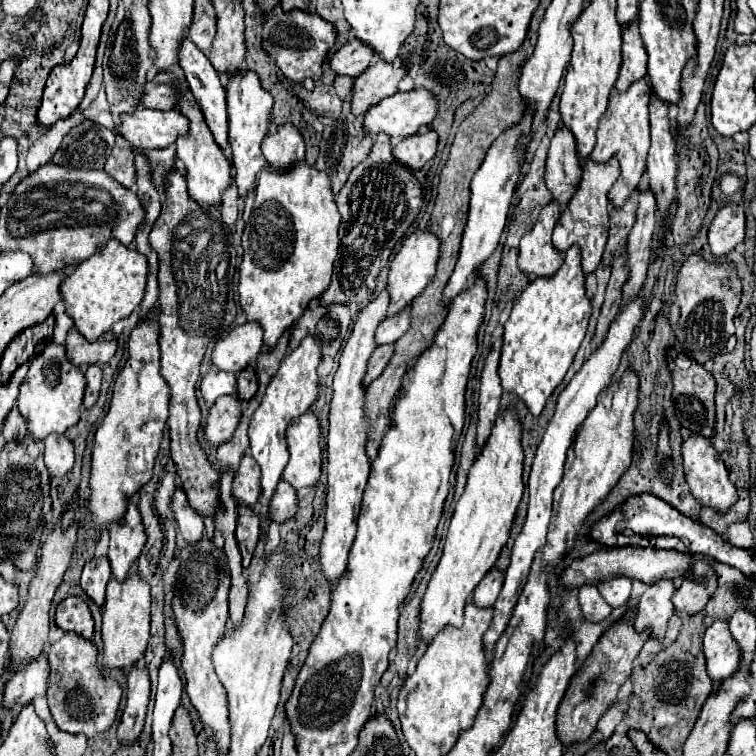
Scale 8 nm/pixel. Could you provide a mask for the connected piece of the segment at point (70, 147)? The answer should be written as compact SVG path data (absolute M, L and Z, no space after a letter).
M83 120L63 138L59 150L53 156L53 164L65 168L103 170L105 160L111 154L111 146L115 146L113 130L91 120Z

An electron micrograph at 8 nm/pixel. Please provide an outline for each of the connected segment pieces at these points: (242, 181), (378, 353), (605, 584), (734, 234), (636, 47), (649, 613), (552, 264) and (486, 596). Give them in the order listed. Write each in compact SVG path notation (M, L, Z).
M237 70L229 74L227 82L227 114L229 114L229 144L233 148L233 166L235 166L235 182L239 186L239 194L247 196L253 190L255 176L261 168L267 166L261 154L261 140L267 134L267 122L271 116L273 98L261 86L259 74L255 70Z
M383 344L379 346L371 356L369 360L369 368L367 368L367 378L365 378L365 384L371 384L375 378L379 378L383 374L383 370L387 368L391 356L395 354L395 344Z
M611 576L597 582L597 590L613 608L621 608L631 596L631 582L633 580L627 576Z
M729 202L721 208L709 226L709 246L715 258L727 256L737 244L745 242L745 210Z
M631 22L623 30L623 64L615 86L619 86L619 92L625 92L631 82L643 76L647 76L647 52L641 44L637 22Z
M657 580L645 590L645 594L639 600L637 616L633 624L637 632L651 628L651 638L663 640L667 622L675 612L675 606L671 602L673 592L675 586L671 580Z
M549 202L535 222L533 230L521 238L519 250L519 268L531 276L553 276L563 264L565 252L557 250L551 242L555 222L559 220L561 206Z
M491 568L491 572L487 572L487 578L483 578L483 582L475 588L473 602L481 608L493 606L495 598L499 596L501 586L503 586L503 572L497 568Z

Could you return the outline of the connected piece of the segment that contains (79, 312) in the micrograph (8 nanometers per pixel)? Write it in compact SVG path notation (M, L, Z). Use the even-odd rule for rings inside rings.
M111 238L103 250L83 260L61 286L67 314L73 318L75 328L89 342L95 342L99 336L111 330L115 322L131 316L131 312L143 300L147 272L147 256L139 254L137 250L129 250L119 240Z

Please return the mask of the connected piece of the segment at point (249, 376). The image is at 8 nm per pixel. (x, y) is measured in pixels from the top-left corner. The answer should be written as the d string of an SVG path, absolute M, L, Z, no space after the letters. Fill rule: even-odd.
M247 368L243 370L239 376L237 376L237 396L241 400L249 400L255 396L257 392L257 378L255 378L255 370L253 368Z

